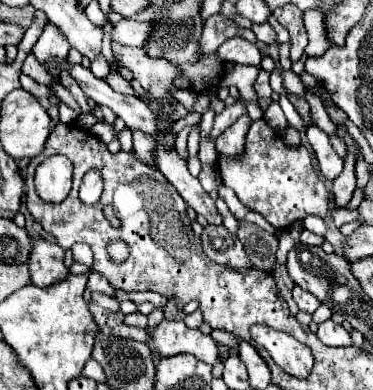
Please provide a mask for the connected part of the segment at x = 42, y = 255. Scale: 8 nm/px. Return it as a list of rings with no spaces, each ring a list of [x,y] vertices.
[[[31,239],[31,253],[29,253],[29,273],[31,283],[37,287],[49,287],[53,281],[61,281],[69,275],[67,267],[63,265],[63,249],[49,239]]]

